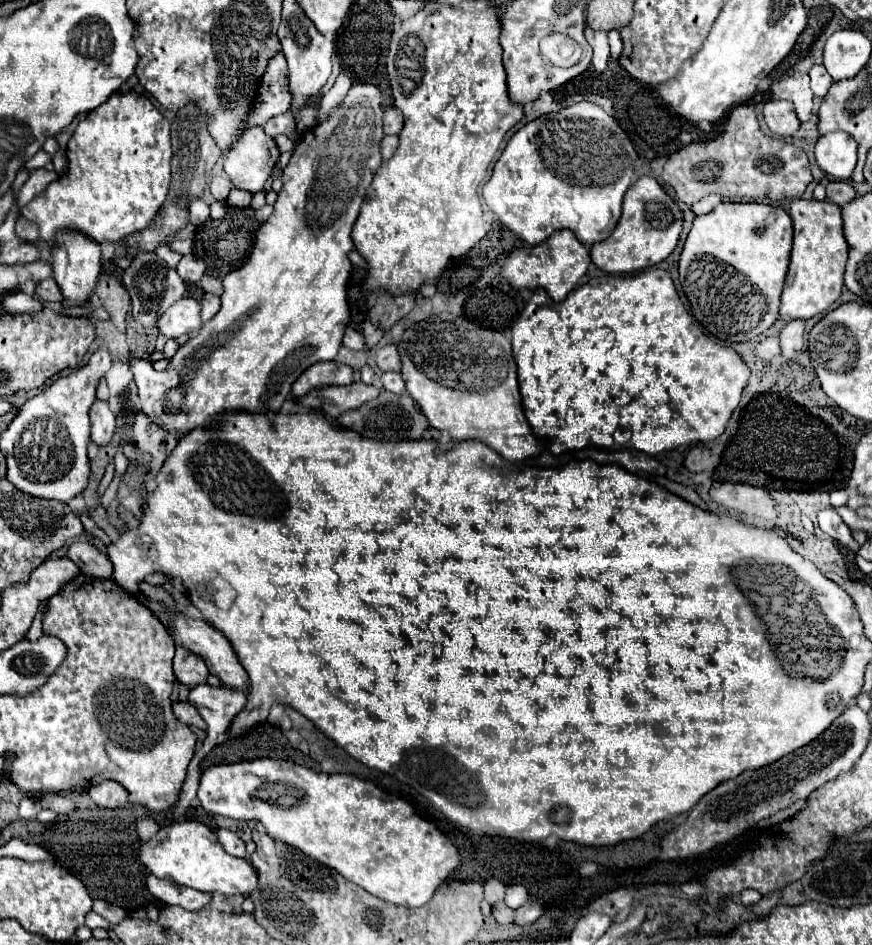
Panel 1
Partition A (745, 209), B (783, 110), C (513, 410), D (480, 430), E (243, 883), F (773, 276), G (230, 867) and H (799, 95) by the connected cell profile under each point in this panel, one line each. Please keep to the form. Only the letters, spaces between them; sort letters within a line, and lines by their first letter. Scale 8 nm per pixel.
A F
B
C D
E G
H

